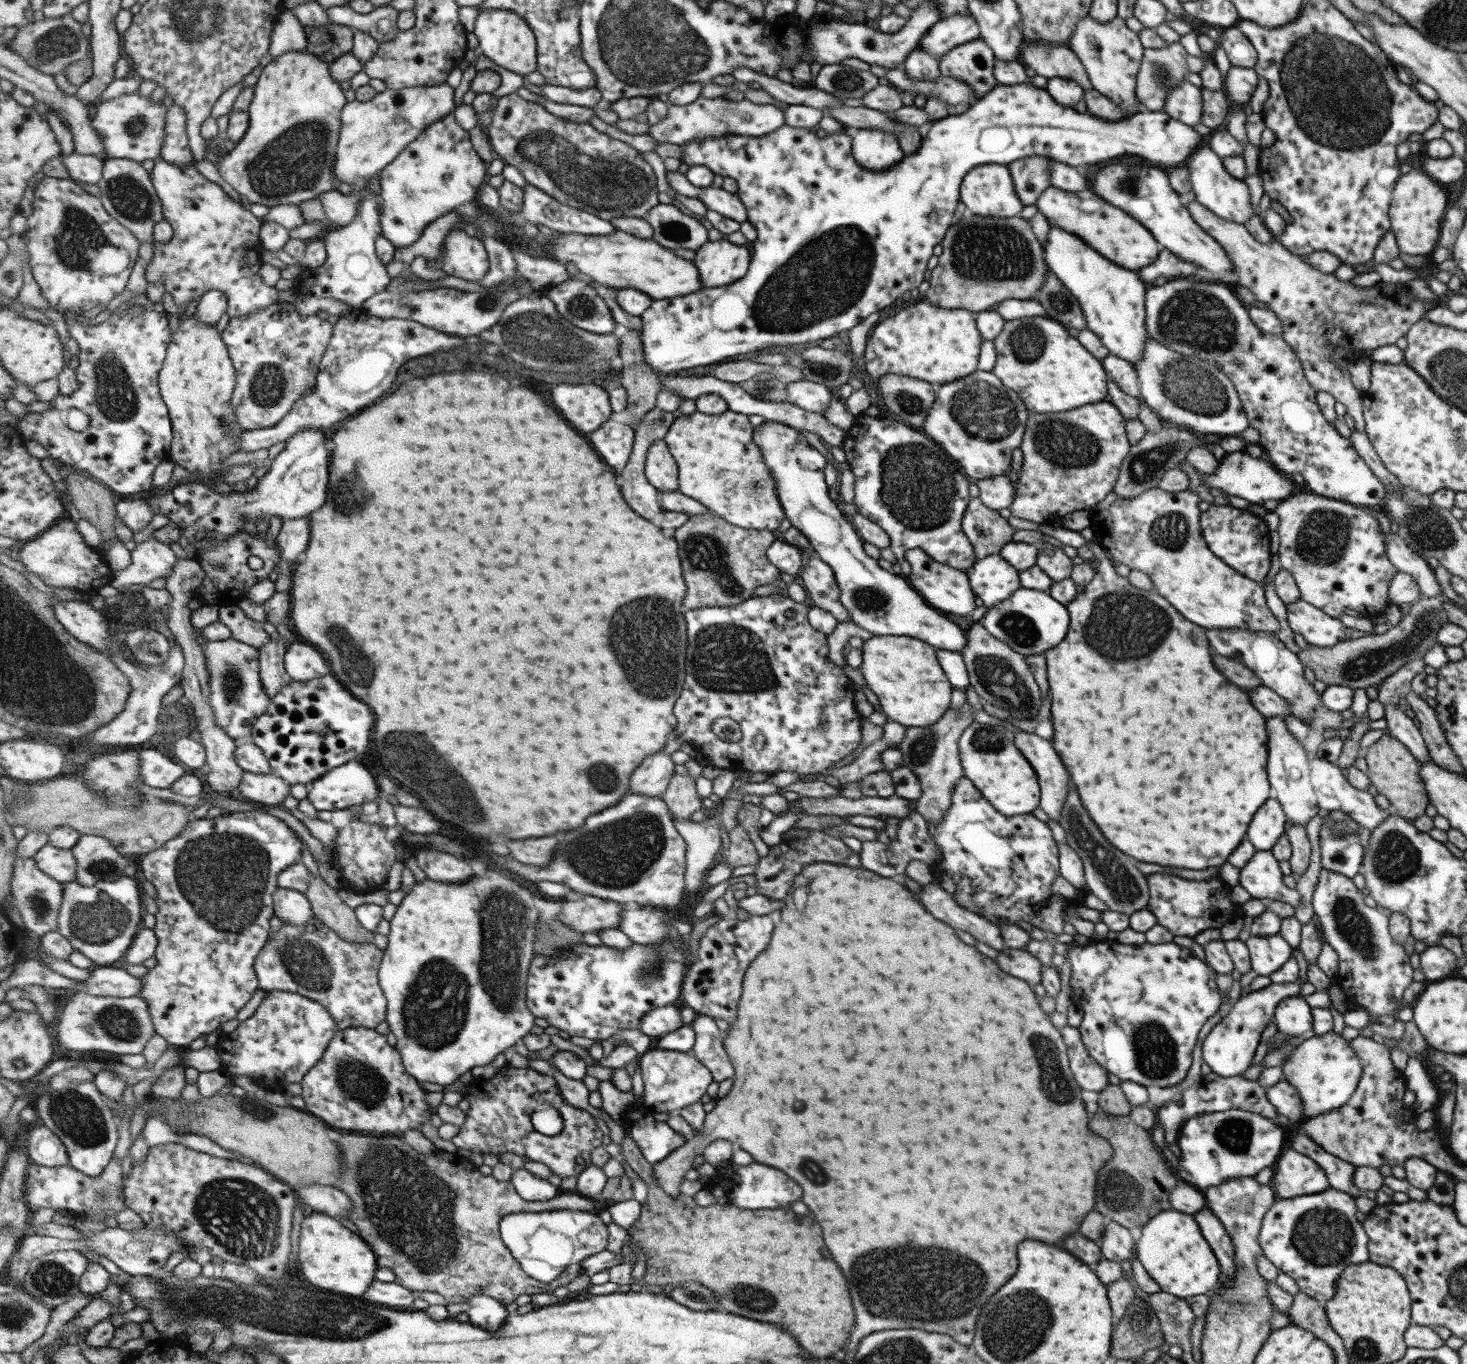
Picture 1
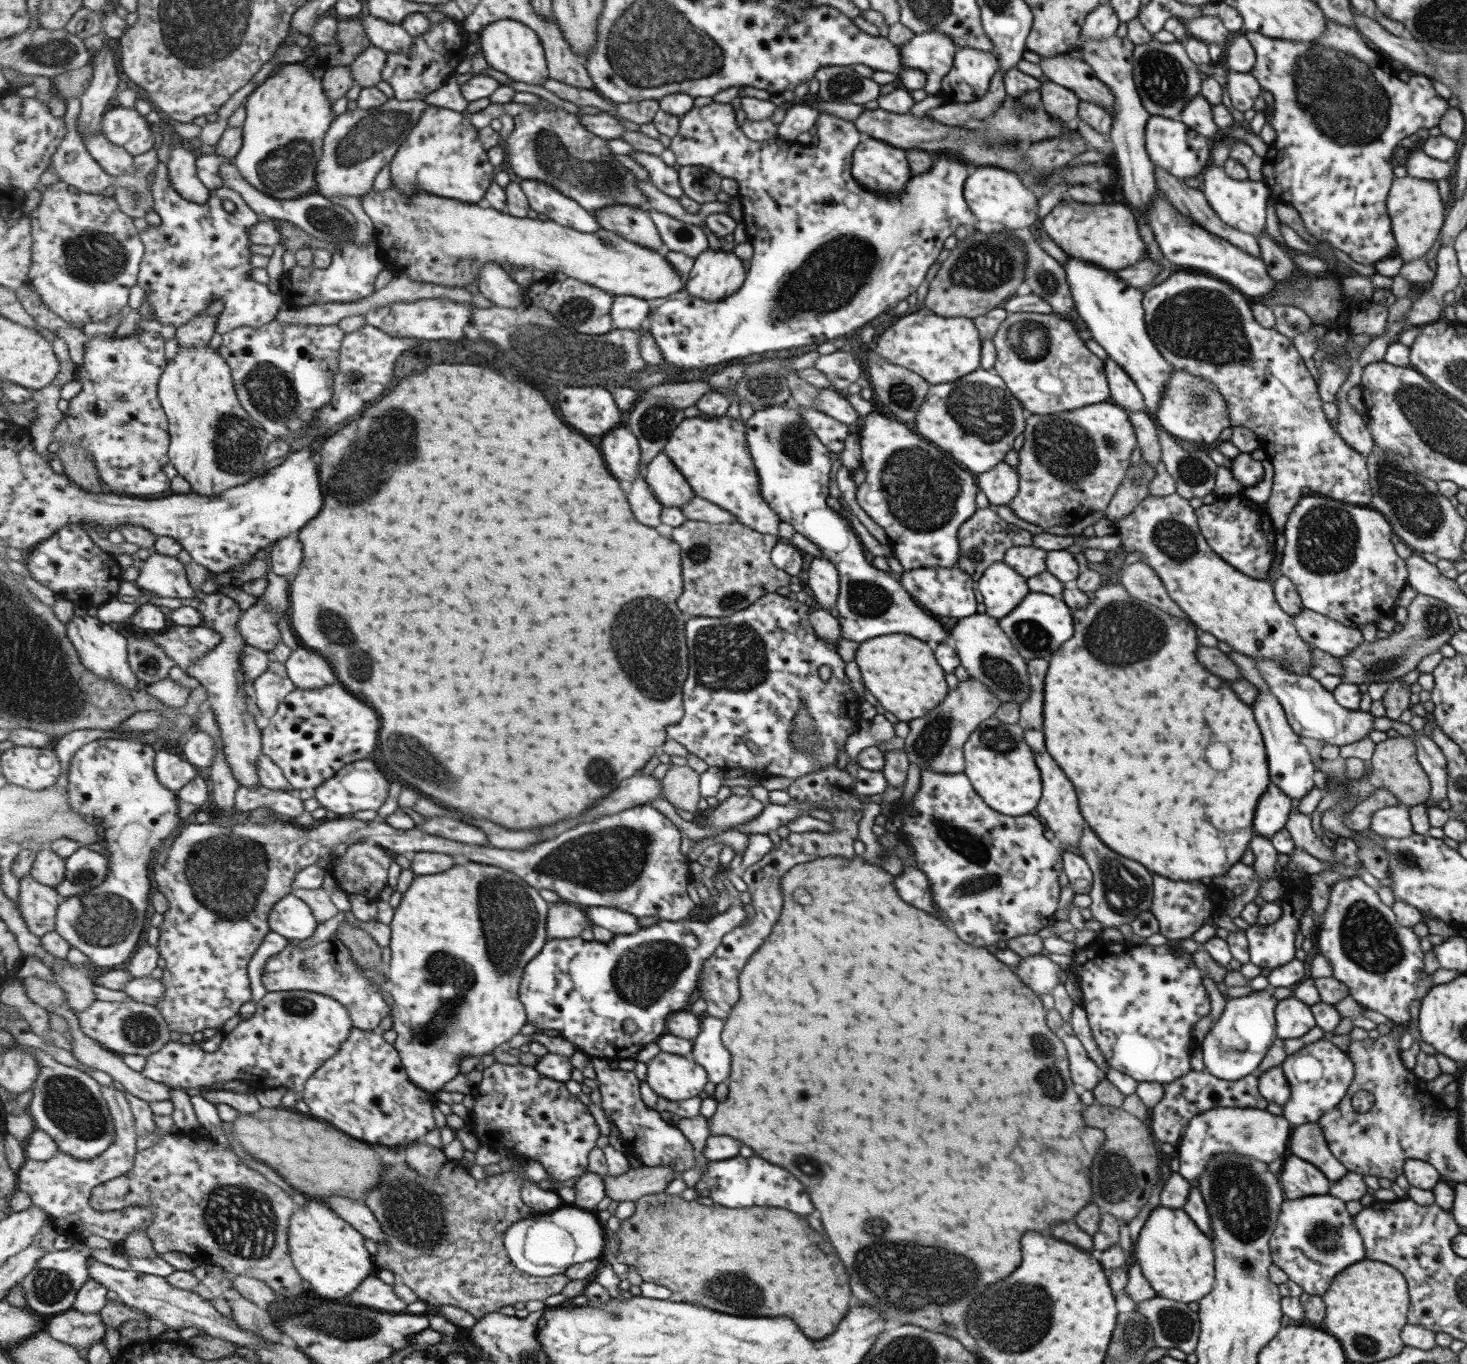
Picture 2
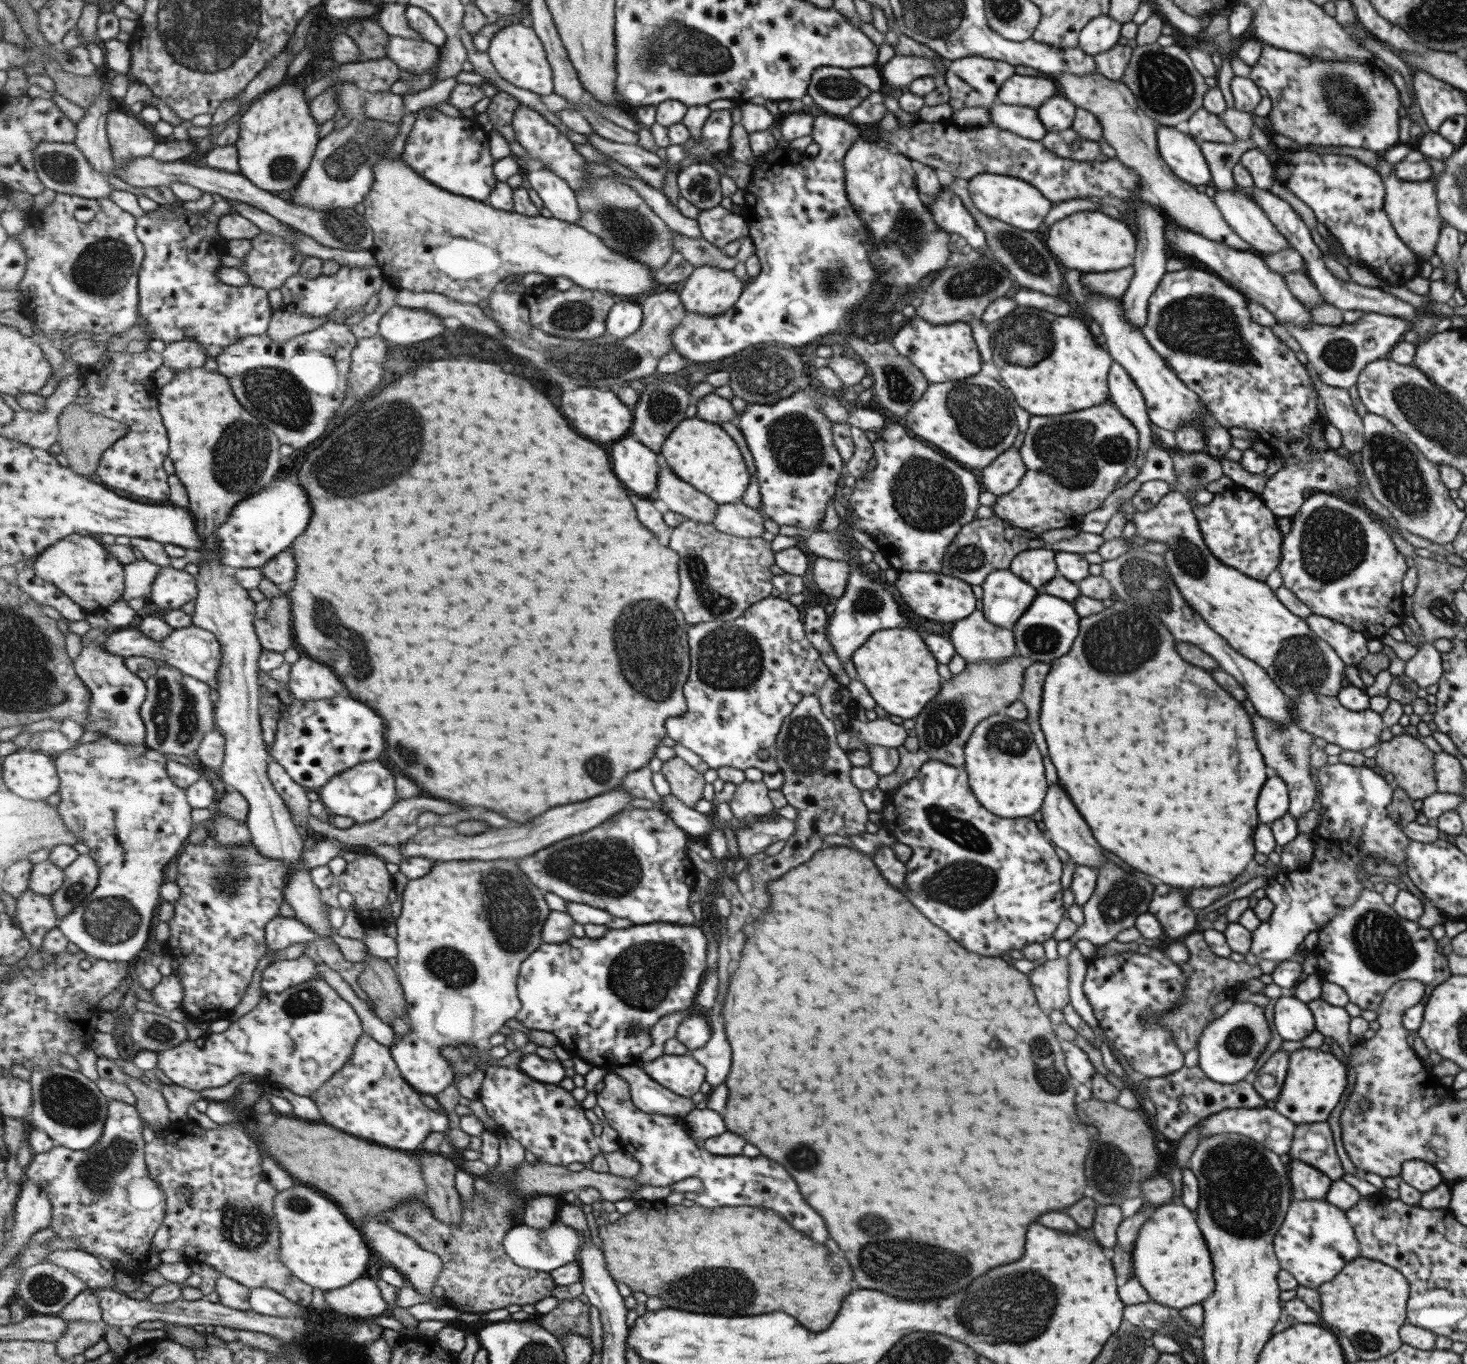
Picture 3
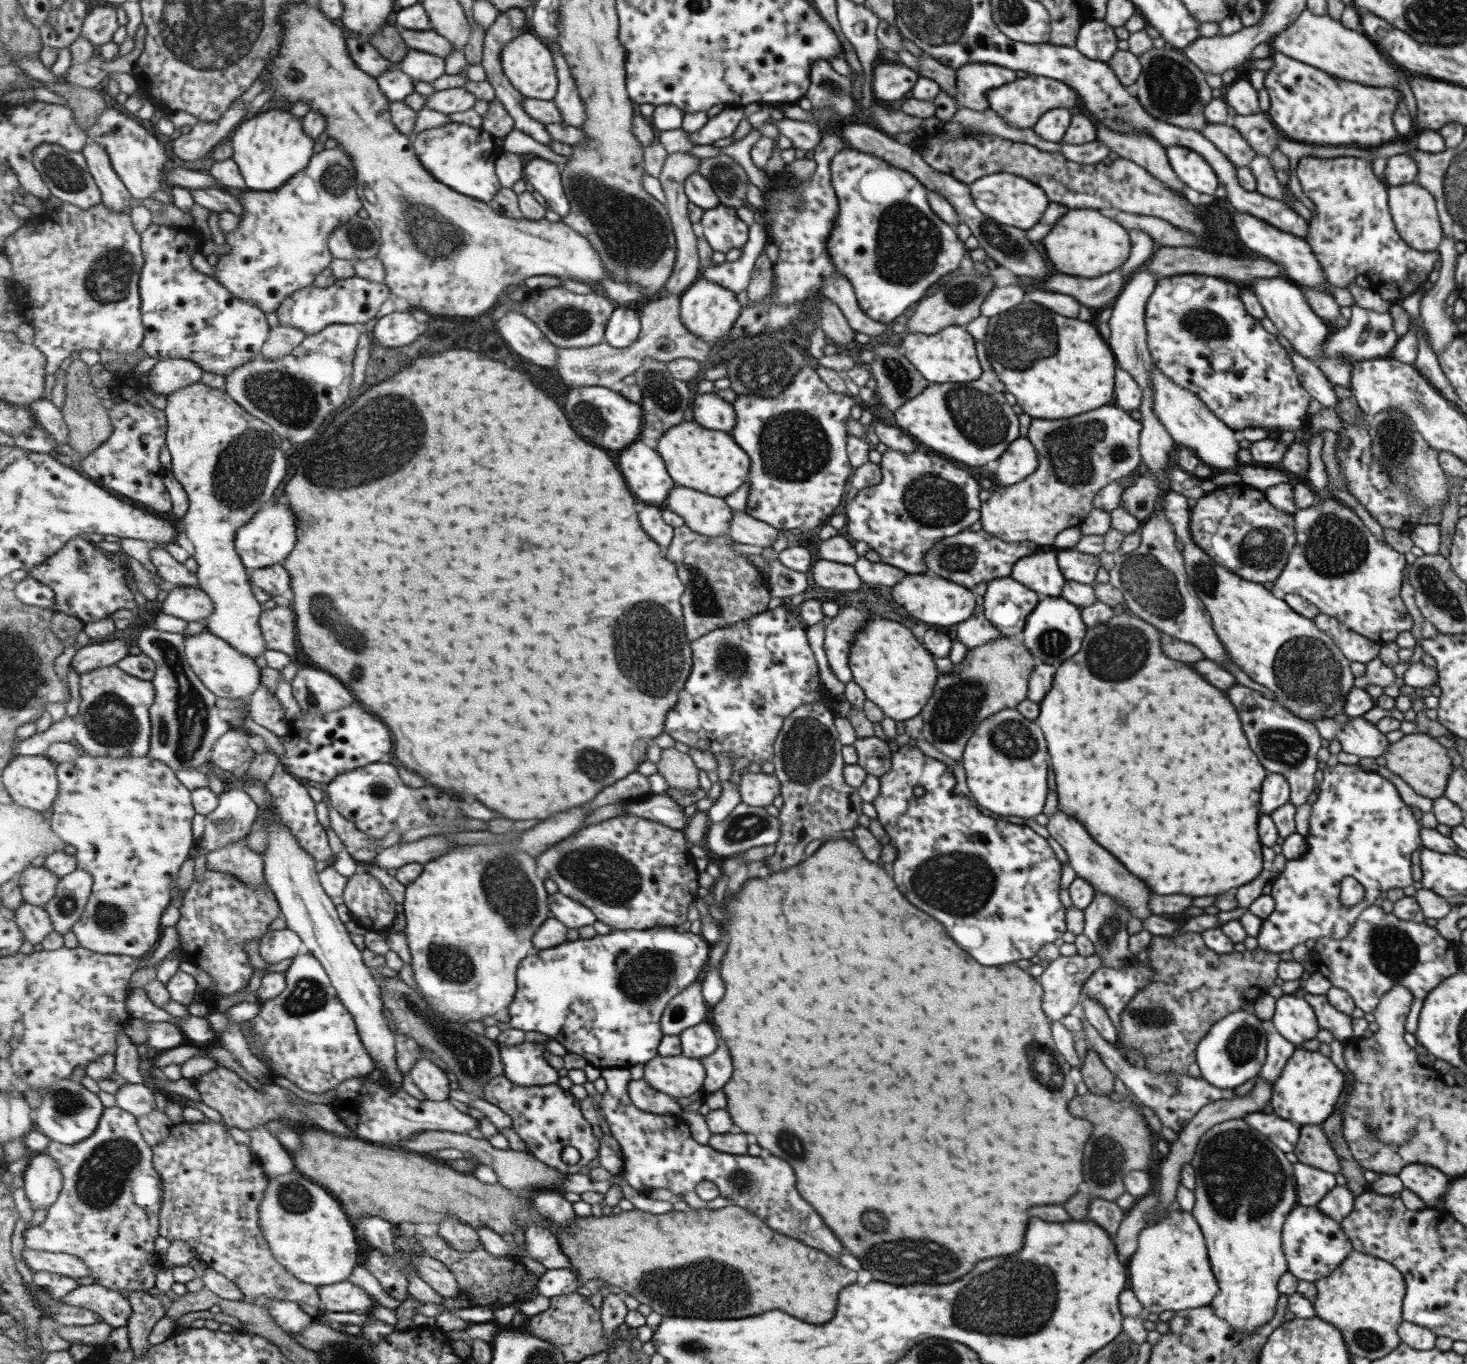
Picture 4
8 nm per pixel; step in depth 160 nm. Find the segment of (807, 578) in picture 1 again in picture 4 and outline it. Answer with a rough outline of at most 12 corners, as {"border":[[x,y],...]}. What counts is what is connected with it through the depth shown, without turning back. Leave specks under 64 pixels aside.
{"border":[[818,559],[811,578],[821,588],[855,590],[852,565]]}

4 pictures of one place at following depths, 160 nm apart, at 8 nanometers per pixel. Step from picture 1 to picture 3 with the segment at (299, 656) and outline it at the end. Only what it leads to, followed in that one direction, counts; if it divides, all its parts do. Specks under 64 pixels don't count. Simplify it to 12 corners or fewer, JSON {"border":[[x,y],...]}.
{"border":[[305,656],[293,664],[295,699],[348,693],[331,667]]}

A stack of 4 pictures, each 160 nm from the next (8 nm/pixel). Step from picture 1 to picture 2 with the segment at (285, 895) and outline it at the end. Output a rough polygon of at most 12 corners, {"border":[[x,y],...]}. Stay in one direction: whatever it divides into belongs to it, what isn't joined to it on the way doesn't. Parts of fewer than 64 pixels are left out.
{"border":[[293,893],[268,921],[287,940],[311,938],[319,926],[311,907]]}

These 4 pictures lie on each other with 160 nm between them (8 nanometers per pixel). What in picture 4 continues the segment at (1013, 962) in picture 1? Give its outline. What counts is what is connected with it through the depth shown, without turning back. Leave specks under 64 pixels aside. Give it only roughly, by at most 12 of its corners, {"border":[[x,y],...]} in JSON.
{"border":[[1059,955],[1043,964],[1041,1008],[1049,1021],[1075,1006],[1101,959]]}

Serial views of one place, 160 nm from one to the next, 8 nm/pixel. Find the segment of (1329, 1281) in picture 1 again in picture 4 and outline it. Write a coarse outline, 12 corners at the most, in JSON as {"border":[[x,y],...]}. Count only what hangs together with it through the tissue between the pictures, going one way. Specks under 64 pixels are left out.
{"border":[[1297,1204],[1281,1229],[1288,1271],[1314,1282],[1349,1253],[1339,1222]]}

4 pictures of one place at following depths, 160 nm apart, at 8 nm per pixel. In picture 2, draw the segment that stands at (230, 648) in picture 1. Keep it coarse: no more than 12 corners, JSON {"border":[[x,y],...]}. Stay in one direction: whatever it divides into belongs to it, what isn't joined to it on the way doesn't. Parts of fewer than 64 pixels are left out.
{"border":[[245,644],[241,664],[246,670],[250,713],[260,718],[254,680],[270,670],[269,653]]}

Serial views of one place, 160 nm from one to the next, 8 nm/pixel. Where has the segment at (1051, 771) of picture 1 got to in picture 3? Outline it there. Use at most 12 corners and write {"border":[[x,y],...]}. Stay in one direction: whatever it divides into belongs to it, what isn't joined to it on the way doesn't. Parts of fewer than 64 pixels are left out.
{"border":[[1059,786],[1039,814],[1064,858],[1095,870],[1109,861]]}

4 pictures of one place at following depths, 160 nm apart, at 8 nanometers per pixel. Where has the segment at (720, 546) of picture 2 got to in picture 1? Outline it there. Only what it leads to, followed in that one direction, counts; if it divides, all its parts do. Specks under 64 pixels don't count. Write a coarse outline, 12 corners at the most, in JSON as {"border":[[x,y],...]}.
{"border":[[710,511],[675,538],[689,610],[735,606],[780,580],[771,531]]}

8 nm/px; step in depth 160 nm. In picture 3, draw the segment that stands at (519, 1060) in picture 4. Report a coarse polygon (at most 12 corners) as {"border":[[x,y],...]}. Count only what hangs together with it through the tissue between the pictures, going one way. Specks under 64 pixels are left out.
{"border":[[527,1050],[517,1067],[547,1084],[565,1080],[559,1060]]}

